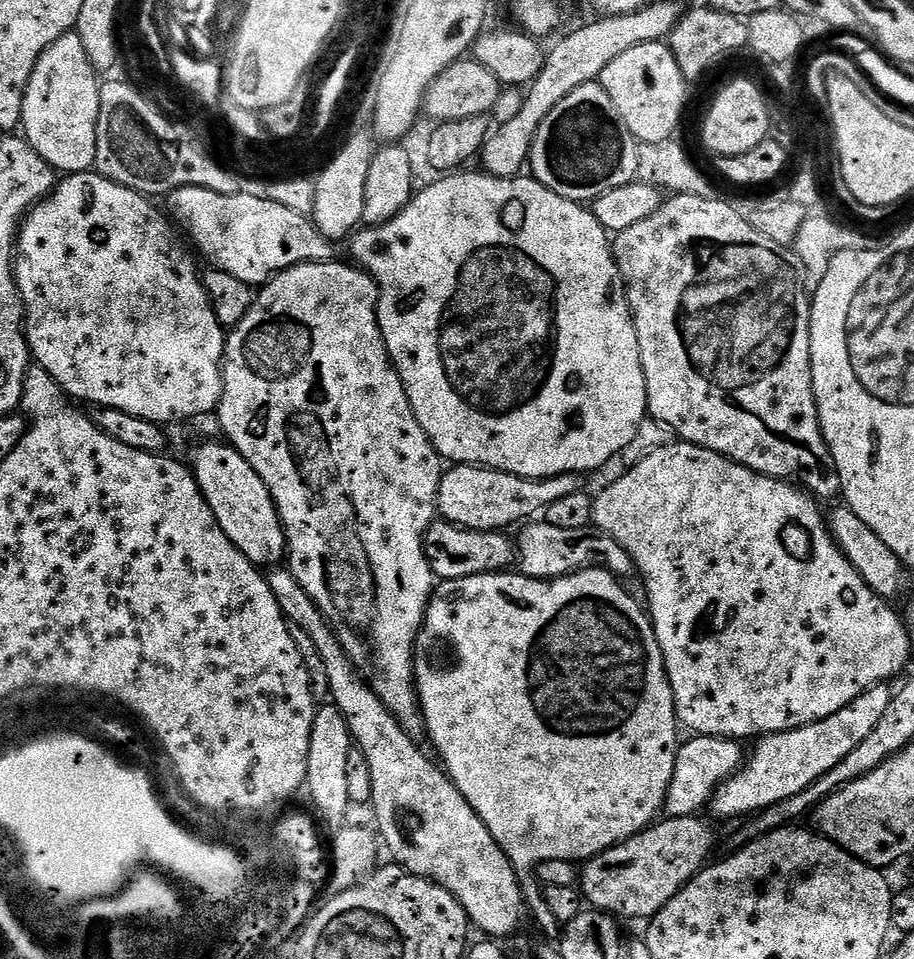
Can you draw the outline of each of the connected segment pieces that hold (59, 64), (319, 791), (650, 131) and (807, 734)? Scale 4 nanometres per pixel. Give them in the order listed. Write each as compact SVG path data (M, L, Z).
M70 31L38 58L30 86L26 86L22 135L57 173L87 172L96 162L96 131L100 109L98 73L82 46L82 38Z
M321 703L316 710L314 726L310 730L310 754L304 782L306 793L308 792L309 798L312 799L311 811L325 829L328 827L329 830L335 830L348 824L348 807L352 803L346 778L346 765L352 747L353 738L346 726L346 718L342 718L335 704Z
M667 43L643 44L618 54L614 62L602 70L599 84L610 94L610 102L616 111L625 133L641 145L660 146L676 132L684 116L684 103L688 100L689 81L684 79L682 70Z
M889 685L868 688L862 695L850 702L850 706L843 707L830 718L795 728L789 732L774 732L759 737L755 741L756 749L750 752L738 771L725 784L718 786L718 790L712 795L710 812L712 810L720 820L732 820L735 816L747 818L764 808L769 808L786 798L793 797L794 794L802 794L802 790L806 790L806 786L818 782L818 778L822 778L822 774L826 774L826 770L834 770L834 766L838 766L838 762L842 762L842 758L846 758L846 754L850 754L850 750L855 750L864 739L870 738L870 734L874 734L874 728L884 715L892 700L892 695Z

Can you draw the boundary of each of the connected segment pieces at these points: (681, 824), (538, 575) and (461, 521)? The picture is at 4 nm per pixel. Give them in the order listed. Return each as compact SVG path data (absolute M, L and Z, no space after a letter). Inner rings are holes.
M694 815L686 818L670 816L657 819L629 840L624 840L610 850L583 861L578 872L578 888L583 899L587 902L589 900L592 903L589 905L593 909L609 913L617 918L629 916L630 919L641 920L641 922L651 920L658 914L658 910L662 910L662 906L666 906L666 902L670 902L670 898L674 898L682 891L700 873L701 868L713 859L712 851L716 848L716 832L706 821L700 819L704 818Z
M528 522L514 536L514 552L518 557L518 568L523 575L535 580L557 580L583 568L604 568L617 578L633 575L632 559L614 538L589 526L582 530L561 530L543 522Z
M452 464L441 475L440 485L436 494L436 510L441 520L449 520L459 528L482 530L483 532L498 532L508 530L511 524L523 525L533 518L539 517L548 509L550 502L558 502L558 498L566 498L569 494L578 494L585 491L585 477L579 472L567 472L550 478L535 480L522 478L509 472L499 472L497 468L482 468L479 464Z

